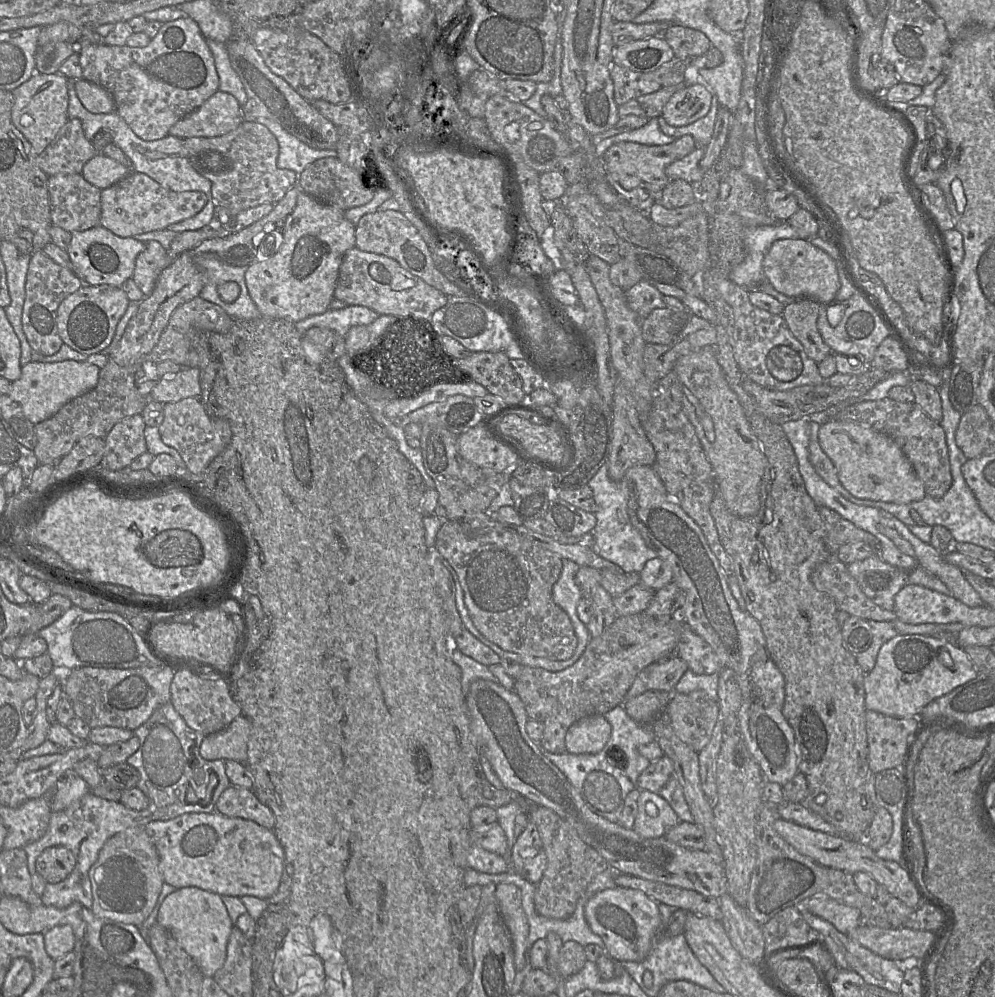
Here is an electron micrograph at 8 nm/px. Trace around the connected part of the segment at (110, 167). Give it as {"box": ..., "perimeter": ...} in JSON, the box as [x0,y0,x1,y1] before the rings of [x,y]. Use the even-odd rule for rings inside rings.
{"box":[81,152,132,190],"perimeter":[[[98,152],[85,163],[81,174],[87,182],[103,190],[124,179],[132,171],[131,167]]]}

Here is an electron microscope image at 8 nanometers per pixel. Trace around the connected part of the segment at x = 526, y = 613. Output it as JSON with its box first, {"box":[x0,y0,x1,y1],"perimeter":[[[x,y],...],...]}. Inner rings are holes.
{"box":[435,519,577,661],"perimeter":[[[463,519],[462,521],[445,520],[443,526],[436,536],[435,548],[451,564],[457,573],[461,588],[464,595],[464,603],[468,609],[470,618],[474,626],[491,642],[498,645],[505,651],[514,652],[516,654],[527,655],[532,657],[547,658],[554,661],[568,660],[571,658],[577,648],[577,637],[572,622],[568,614],[555,604],[552,598],[552,589],[554,584],[560,577],[563,559],[556,553],[546,550],[539,546],[536,542],[527,539],[526,536],[518,534],[514,529],[495,530],[494,527],[485,527],[476,530],[473,536],[465,533],[463,525],[471,526],[471,519]]]}

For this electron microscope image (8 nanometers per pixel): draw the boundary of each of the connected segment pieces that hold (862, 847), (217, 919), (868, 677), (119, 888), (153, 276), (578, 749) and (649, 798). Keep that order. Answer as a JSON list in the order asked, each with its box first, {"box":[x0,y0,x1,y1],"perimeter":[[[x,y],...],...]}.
[{"box":[774,818,928,908],"perimeter":[[[781,818],[775,821],[774,828],[777,833],[799,853],[809,857],[820,865],[839,869],[851,874],[856,872],[868,873],[878,884],[884,885],[893,897],[897,897],[909,907],[918,908],[923,903],[928,904],[915,884],[911,874],[902,864],[878,857],[876,851],[867,844],[849,840],[840,835],[830,835],[806,828]]]},{"box":[156,887,233,977],"perimeter":[[[198,887],[176,889],[161,904],[156,922],[172,934],[181,948],[195,961],[204,977],[214,977],[214,974],[224,965],[233,924],[219,894]]]},{"box":[865,634,978,717],"perimeter":[[[898,634],[882,645],[873,670],[865,674],[865,706],[886,716],[919,717],[930,702],[974,680],[978,674],[954,639]]]},{"box":[89,826,164,926],"perimeter":[[[144,826],[127,828],[110,837],[91,866],[89,879],[95,916],[140,926],[155,907],[164,884],[156,846]]]},{"box":[131,241,171,296],"perimeter":[[[157,241],[146,243],[145,250],[135,261],[135,269],[131,279],[145,296],[150,296],[160,274],[171,264],[168,251]]]},{"box":[565,715,612,754],"perimeter":[[[592,715],[575,722],[565,737],[570,754],[596,754],[610,739],[612,727],[604,715]]]},{"box":[634,790,680,838],"perimeter":[[[647,790],[640,791],[638,813],[634,822],[634,830],[643,838],[664,837],[680,820],[659,794]]]}]

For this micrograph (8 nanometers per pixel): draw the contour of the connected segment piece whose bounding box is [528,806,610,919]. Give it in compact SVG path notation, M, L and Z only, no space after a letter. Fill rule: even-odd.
M534 806L529 816L537 826L547 857L547 865L534 894L535 910L538 914L552 919L567 919L575 911L577 903L586 895L589 883L600 873L610 869L608 862L591 846L587 845L577 831L554 811L541 806Z

